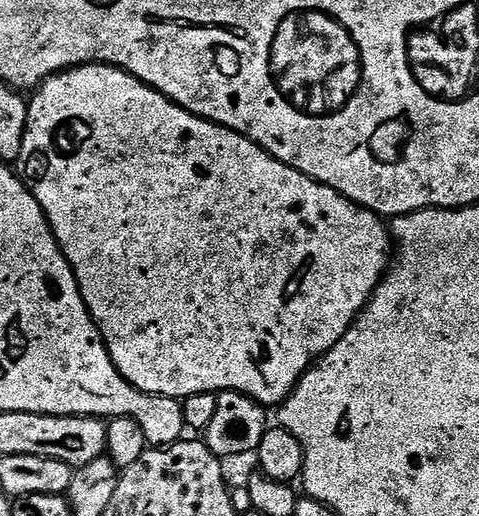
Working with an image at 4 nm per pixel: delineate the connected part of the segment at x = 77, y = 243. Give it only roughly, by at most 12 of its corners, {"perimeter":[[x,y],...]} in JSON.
{"perimeter":[[87,63],[18,160],[120,377],[265,409],[381,216]]}

